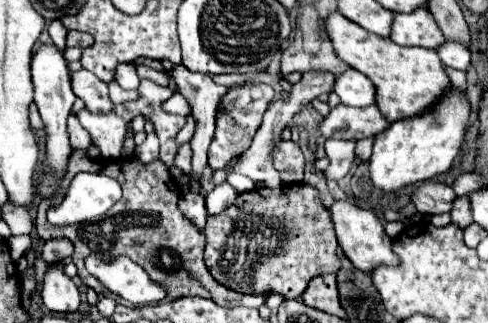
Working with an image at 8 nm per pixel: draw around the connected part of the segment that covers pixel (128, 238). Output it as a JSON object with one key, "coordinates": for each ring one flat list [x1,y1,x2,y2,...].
{"coordinates":[[119,157,113,161,105,161,103,169,105,175,117,179,123,187,123,197,119,203,115,203,109,213,105,213,99,221,91,223,77,223,77,225,51,225,47,221,47,209,45,201,39,203,39,213,37,213,37,233,43,241,47,239,69,239,75,247,73,251,73,263,79,271,81,281,101,293,105,287,89,275,85,269,85,257,95,255,103,261,111,261,119,255,129,257,133,263,143,267,151,281,163,285,167,289,165,299,173,301,177,297,185,295,199,295,213,299,217,305,225,307,237,307,237,305,251,305,259,307,267,295,241,295,237,291,231,291,217,283,209,269,203,263,203,247,205,247,205,237,201,231,179,211,177,201,179,201,179,185,175,179,169,175,169,169,157,159,151,163,143,163,139,157]]}

